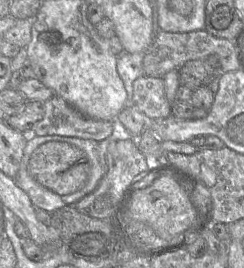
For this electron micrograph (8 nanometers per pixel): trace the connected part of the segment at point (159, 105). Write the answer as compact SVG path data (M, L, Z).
M141 76L133 83L131 105L148 119L163 120L171 115L162 78Z

